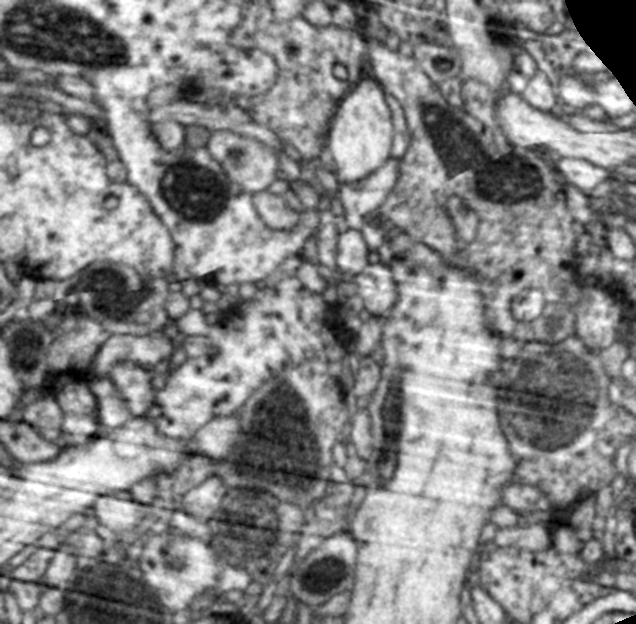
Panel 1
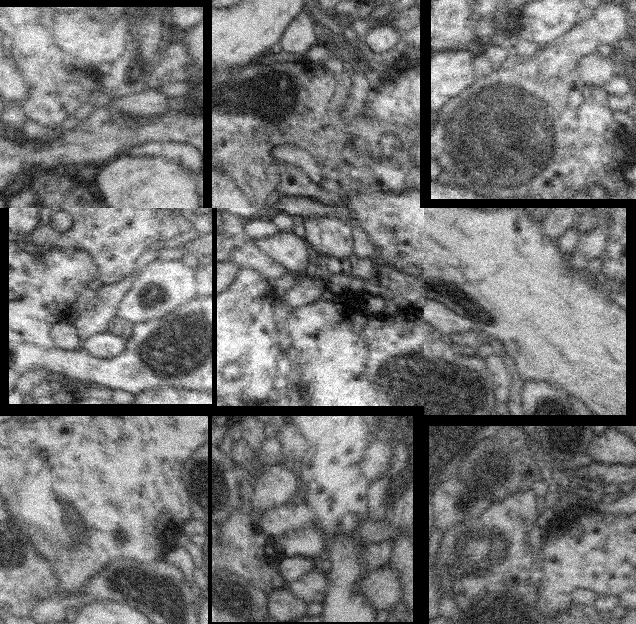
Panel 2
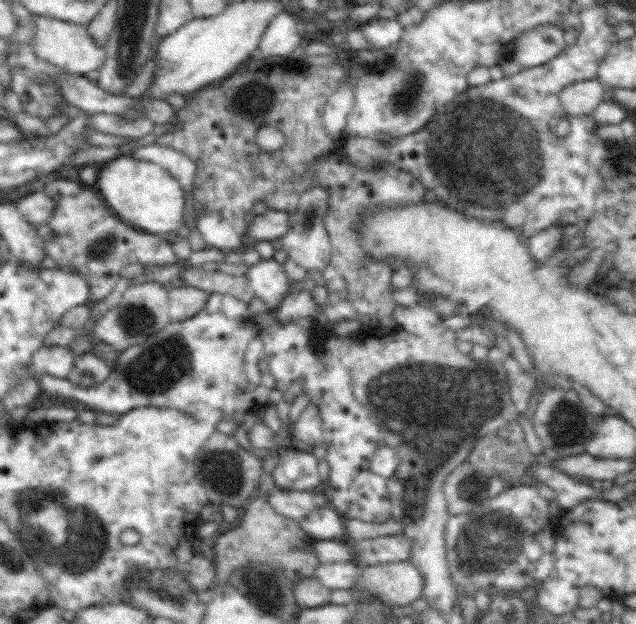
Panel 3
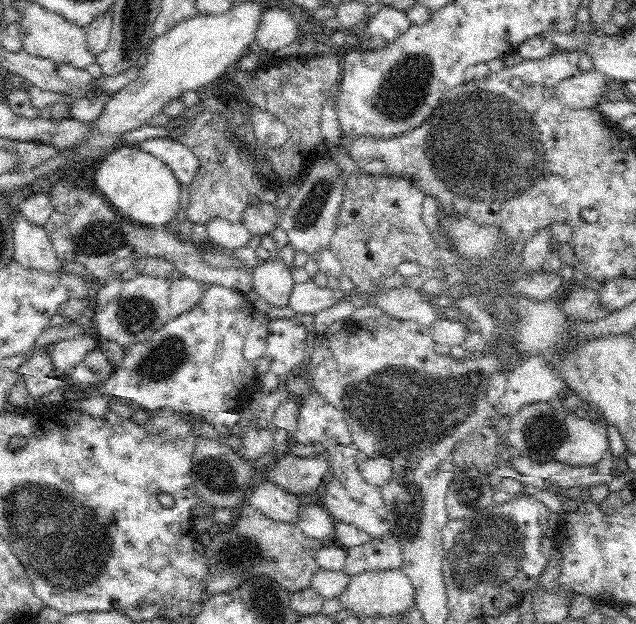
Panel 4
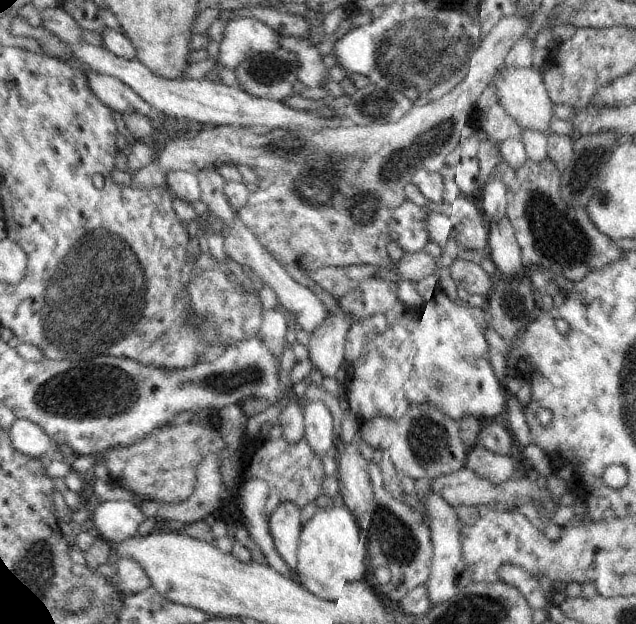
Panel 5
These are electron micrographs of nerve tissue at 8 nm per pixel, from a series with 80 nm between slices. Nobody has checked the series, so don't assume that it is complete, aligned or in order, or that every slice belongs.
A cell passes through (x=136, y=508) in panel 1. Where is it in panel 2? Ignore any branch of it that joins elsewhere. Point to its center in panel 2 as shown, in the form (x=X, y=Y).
(x=383, y=588)

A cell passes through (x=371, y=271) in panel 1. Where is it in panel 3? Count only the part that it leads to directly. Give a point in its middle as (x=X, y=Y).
(x=308, y=244)

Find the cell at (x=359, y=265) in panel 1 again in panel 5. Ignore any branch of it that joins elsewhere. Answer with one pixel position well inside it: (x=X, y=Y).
(x=324, y=350)

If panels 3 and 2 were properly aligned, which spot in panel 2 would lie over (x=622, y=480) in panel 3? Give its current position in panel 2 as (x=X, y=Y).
(x=616, y=486)

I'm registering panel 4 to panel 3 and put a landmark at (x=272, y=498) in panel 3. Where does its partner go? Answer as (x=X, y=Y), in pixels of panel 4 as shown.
(x=271, y=504)

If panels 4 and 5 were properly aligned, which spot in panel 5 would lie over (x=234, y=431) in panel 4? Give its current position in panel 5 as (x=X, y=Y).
(x=472, y=302)

